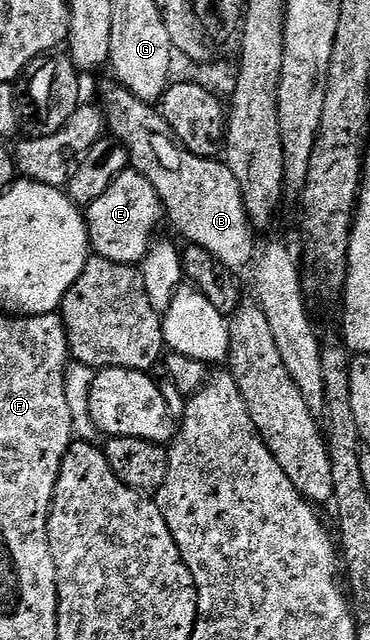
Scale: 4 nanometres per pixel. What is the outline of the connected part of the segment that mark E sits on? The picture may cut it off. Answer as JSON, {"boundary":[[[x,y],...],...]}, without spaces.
{"boundary":[[[128,170],[119,175],[117,182],[113,182],[113,186],[109,186],[109,190],[105,190],[97,202],[86,205],[85,219],[94,255],[109,262],[139,266],[156,239],[155,231],[159,223],[164,223],[165,213],[161,198],[157,190],[153,190],[149,178]]]}

